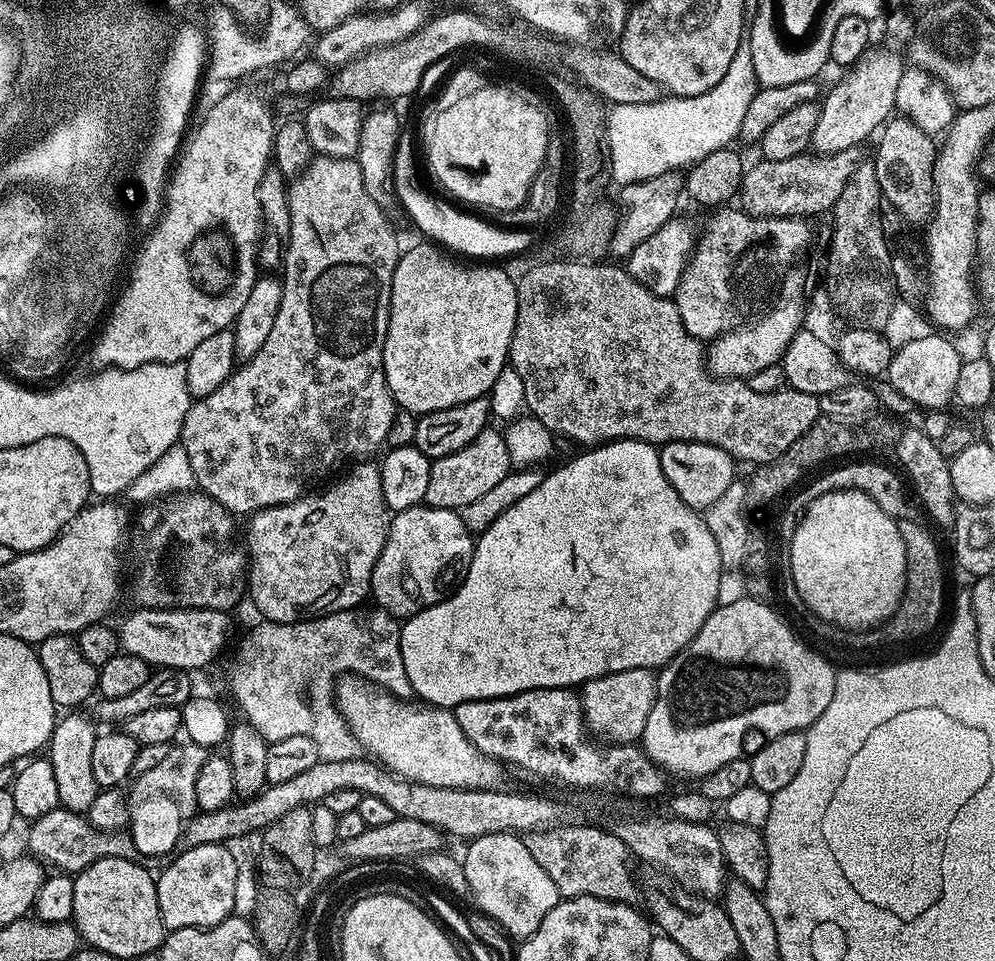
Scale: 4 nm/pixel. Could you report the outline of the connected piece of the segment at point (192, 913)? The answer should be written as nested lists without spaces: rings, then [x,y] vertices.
[[[227,843],[184,848],[172,858],[177,860],[169,859],[168,869],[156,876],[158,910],[168,932],[183,928],[212,928],[233,915],[240,868],[236,865],[235,854],[228,848],[231,847]]]

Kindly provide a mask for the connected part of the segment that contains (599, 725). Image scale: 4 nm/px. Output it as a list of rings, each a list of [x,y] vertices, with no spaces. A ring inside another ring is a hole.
[[[635,668],[585,682],[582,703],[588,726],[595,733],[605,732],[613,736],[616,742],[639,741],[646,730],[646,718],[650,718],[650,710],[656,701],[656,677],[657,673],[651,668]]]

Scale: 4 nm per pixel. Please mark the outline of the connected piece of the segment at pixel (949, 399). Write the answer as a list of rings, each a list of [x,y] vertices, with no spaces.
[[[933,334],[916,342],[907,342],[893,351],[886,380],[895,390],[910,398],[913,406],[920,407],[921,404],[924,410],[944,410],[948,403],[953,403],[962,353],[947,338],[944,334]]]

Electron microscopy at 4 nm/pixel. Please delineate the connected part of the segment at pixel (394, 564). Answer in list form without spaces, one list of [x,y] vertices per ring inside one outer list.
[[[423,503],[395,513],[372,575],[374,596],[394,617],[407,618],[418,614],[453,591],[454,585],[468,571],[473,547],[473,537],[457,509],[431,508]]]

